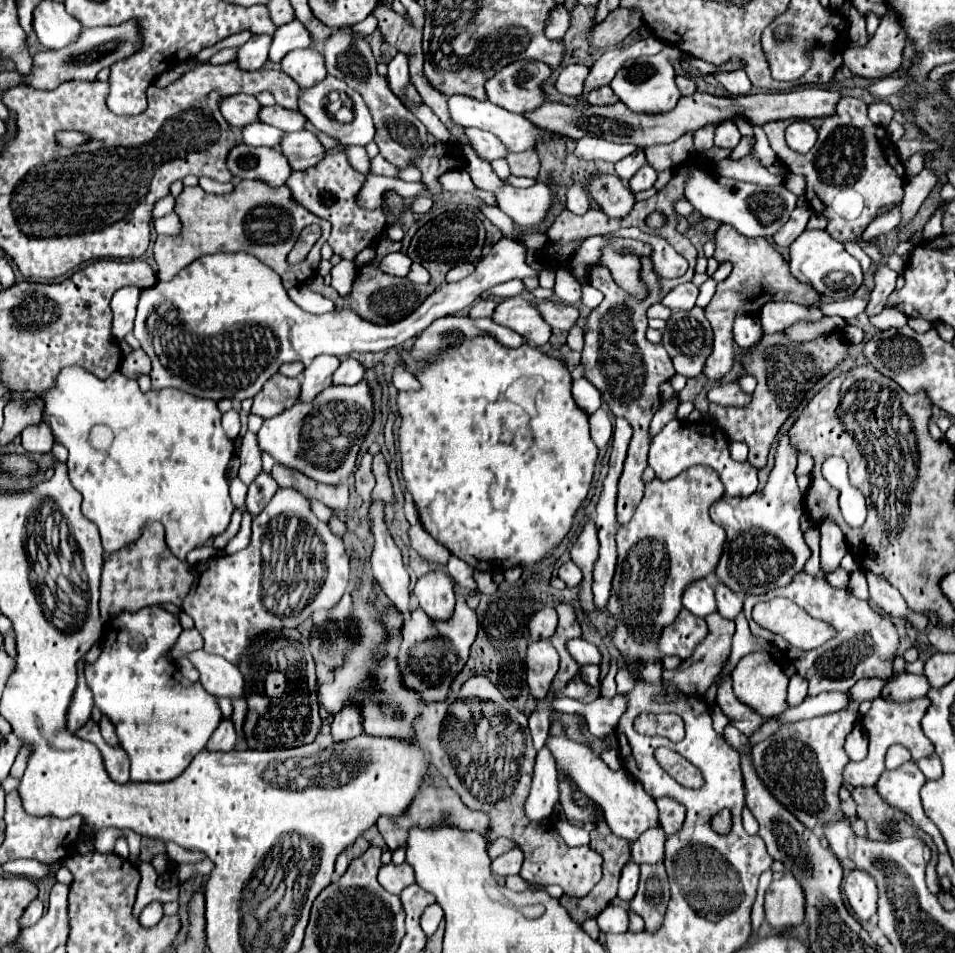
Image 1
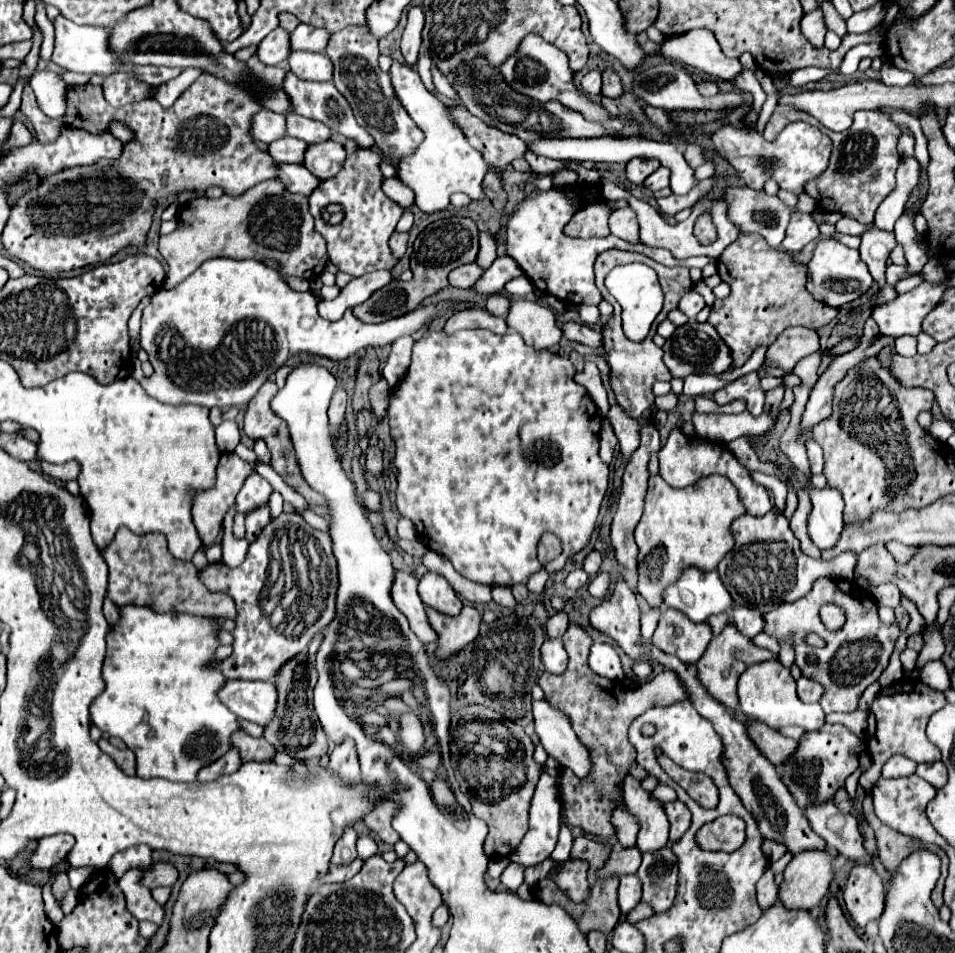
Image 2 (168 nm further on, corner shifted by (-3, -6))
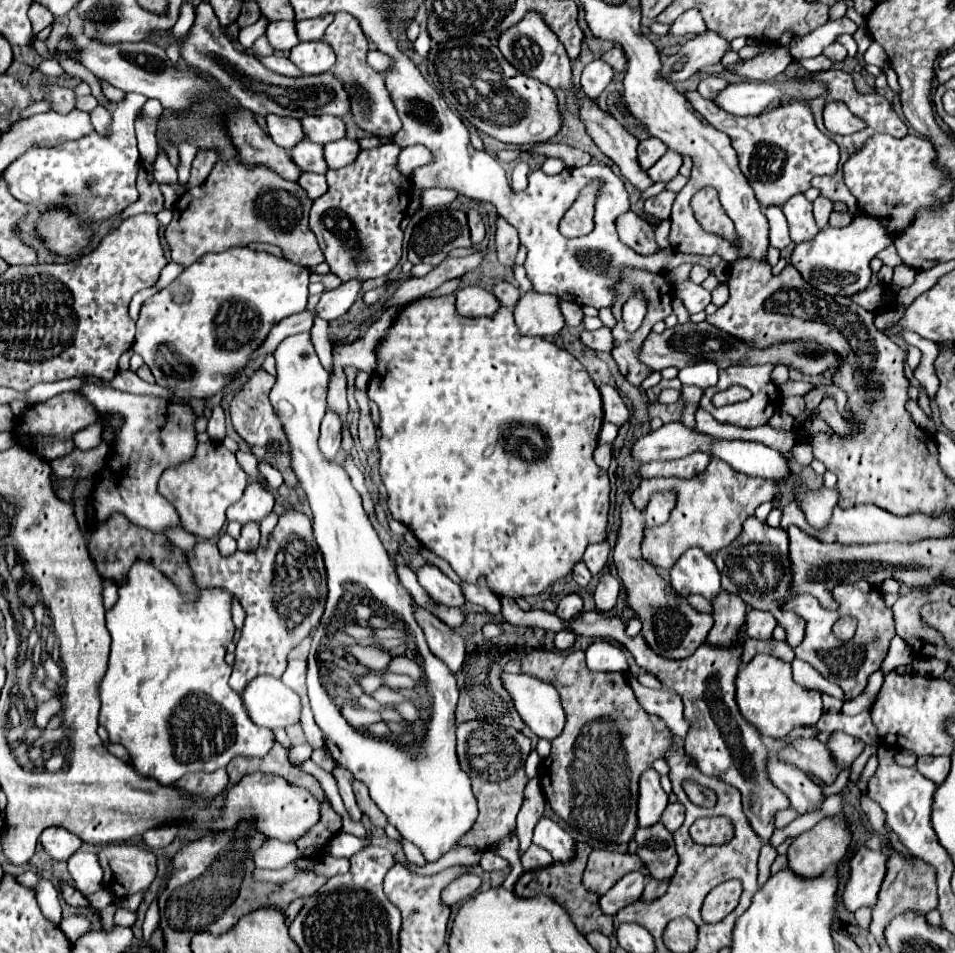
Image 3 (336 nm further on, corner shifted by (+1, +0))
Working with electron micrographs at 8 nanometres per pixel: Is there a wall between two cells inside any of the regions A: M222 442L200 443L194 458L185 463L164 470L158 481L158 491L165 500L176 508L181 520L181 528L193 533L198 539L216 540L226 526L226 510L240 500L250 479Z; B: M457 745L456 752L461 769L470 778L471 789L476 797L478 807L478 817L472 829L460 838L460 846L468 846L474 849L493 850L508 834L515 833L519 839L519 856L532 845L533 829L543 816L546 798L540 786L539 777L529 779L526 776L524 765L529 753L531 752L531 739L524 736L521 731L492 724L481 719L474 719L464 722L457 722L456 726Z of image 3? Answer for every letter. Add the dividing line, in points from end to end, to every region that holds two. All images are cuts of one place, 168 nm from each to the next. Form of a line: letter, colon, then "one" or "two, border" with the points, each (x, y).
A: one
B: two, border (529, 779), (523, 789), (523, 800), (517, 812), (515, 831)

